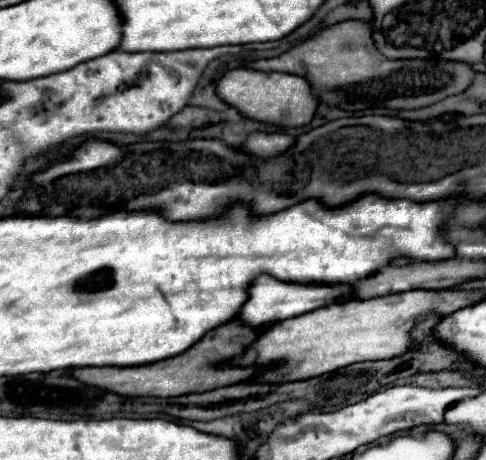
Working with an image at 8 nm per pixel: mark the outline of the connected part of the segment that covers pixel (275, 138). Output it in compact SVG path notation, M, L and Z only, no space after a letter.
M251 133L243 145L243 149L247 149L249 153L269 159L273 155L277 155L279 151L289 149L289 145L295 143L295 137L285 135L285 133Z

